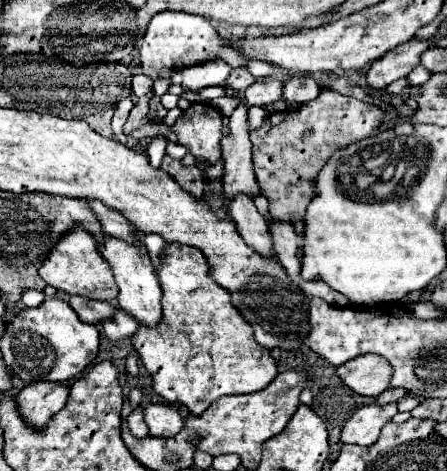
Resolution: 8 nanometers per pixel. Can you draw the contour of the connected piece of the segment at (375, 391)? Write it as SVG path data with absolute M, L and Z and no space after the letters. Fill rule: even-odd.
M366 353L354 361L342 363L338 367L338 375L352 391L368 397L378 397L390 387L392 369L384 357Z

